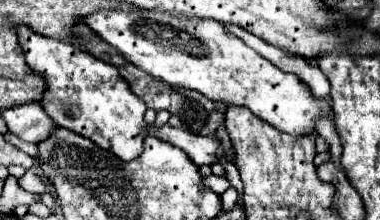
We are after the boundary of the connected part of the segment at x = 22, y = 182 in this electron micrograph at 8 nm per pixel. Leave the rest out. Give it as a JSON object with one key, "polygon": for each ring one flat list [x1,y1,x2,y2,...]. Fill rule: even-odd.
{"polygon":[[27,170,21,178,19,178,19,186,27,192,33,192,33,194,41,194,41,192,49,192,45,180,41,176,37,176,35,172]]}

